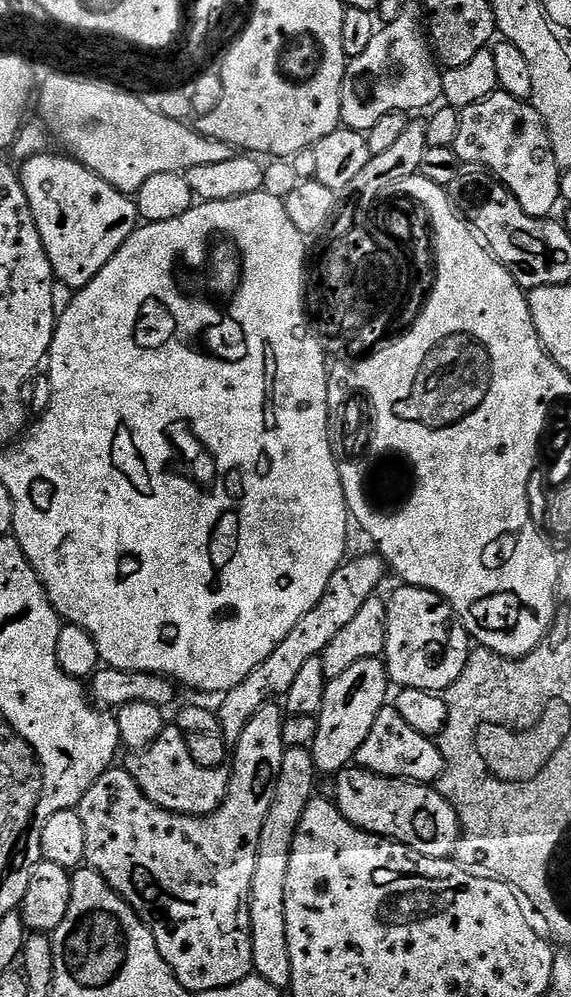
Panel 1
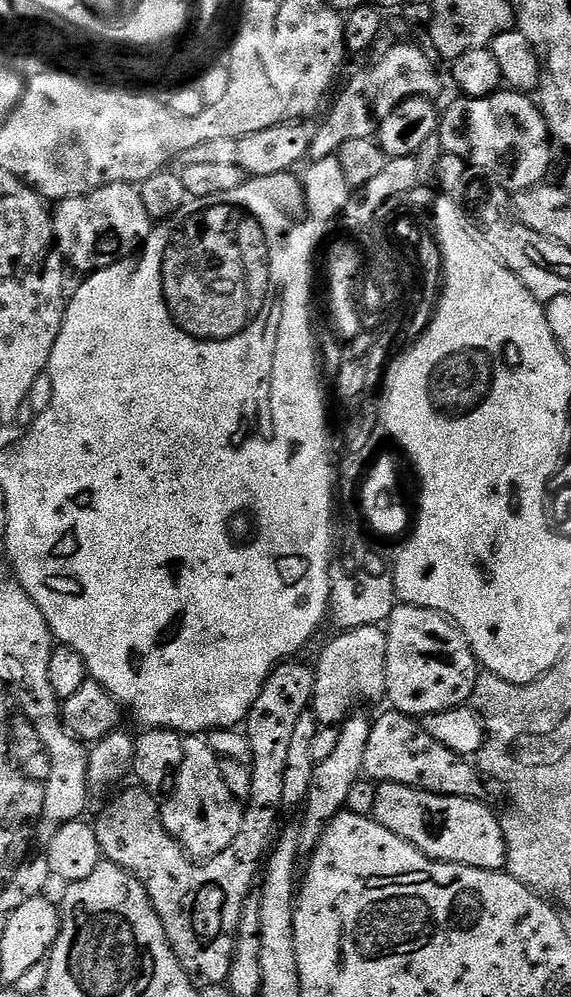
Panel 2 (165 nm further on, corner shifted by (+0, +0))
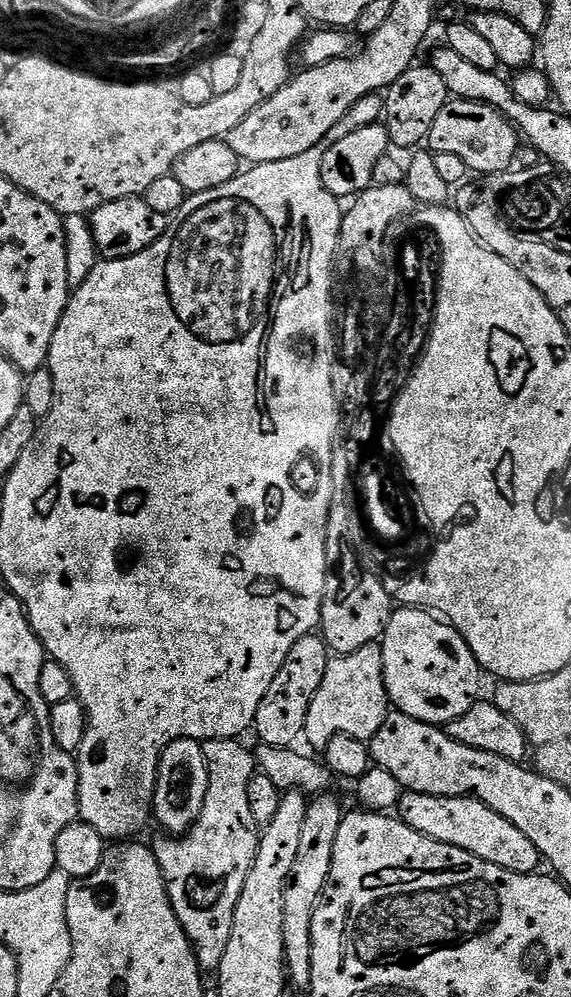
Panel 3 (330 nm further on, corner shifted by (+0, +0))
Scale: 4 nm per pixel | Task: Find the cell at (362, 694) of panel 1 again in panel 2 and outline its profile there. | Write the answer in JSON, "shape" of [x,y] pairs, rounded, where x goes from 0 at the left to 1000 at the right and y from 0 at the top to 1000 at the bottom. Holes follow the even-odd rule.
{"shape":[[[611,720],[601,723],[599,729],[594,731],[592,748],[585,748],[585,752],[580,753],[574,760],[555,765],[546,776],[546,787],[536,803],[539,815],[532,818],[532,831],[527,829],[522,835],[527,852],[552,851],[562,835],[567,834],[567,827],[608,807],[602,805],[608,804],[609,797],[615,796],[616,789],[623,786],[623,781],[632,781],[637,773],[641,744],[648,744],[650,731],[650,725],[643,721],[637,723]]]}

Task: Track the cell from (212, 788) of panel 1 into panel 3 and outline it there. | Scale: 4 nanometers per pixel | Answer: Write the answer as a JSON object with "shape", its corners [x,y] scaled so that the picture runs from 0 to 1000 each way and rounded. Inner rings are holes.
{"shape":[[[413,740],[356,743],[364,788],[354,814],[327,835],[313,839],[284,837],[263,849],[285,875],[299,911],[329,940],[343,939],[343,931],[336,931],[336,919],[343,915],[336,911],[357,907],[350,903],[357,895],[371,895],[385,907],[399,899],[406,912],[415,912],[424,890],[450,860],[457,831],[438,813],[434,794],[438,780],[448,777],[452,767],[443,751],[420,745],[427,744]]]}

